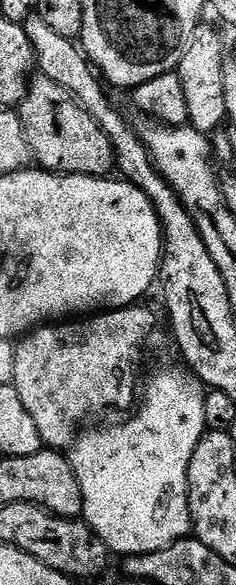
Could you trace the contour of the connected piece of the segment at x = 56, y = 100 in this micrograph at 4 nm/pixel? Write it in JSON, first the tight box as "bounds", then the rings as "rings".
{"bounds":[18,75,116,177],"rings":[[[36,75],[31,78],[18,112],[28,152],[39,168],[74,177],[108,177],[113,172],[116,152],[112,150],[110,139],[102,127],[94,123],[91,115],[77,103],[72,94],[49,77]]]}

